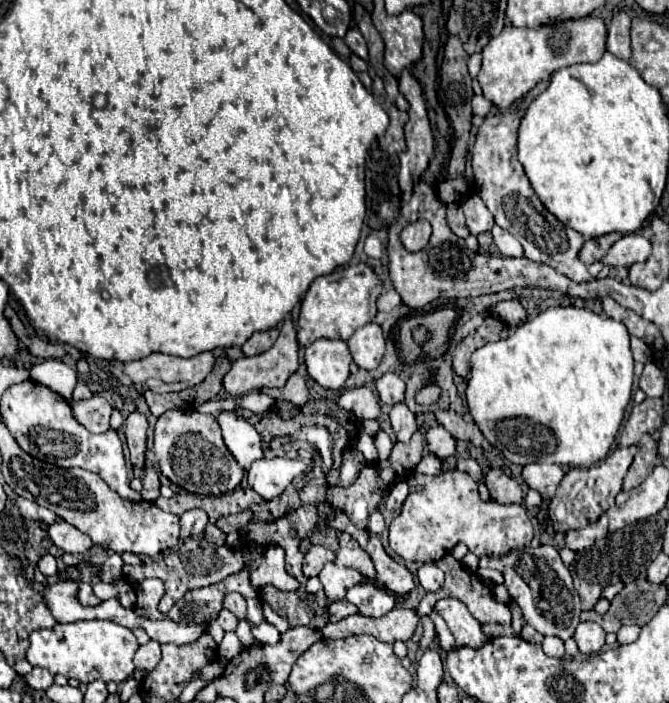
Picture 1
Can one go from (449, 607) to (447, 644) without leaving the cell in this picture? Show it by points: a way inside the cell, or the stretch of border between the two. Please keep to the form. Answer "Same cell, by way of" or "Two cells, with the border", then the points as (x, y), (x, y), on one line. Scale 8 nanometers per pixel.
Two cells, with the border (435, 609), (446, 621), (448, 630), (455, 638), (457, 647)

